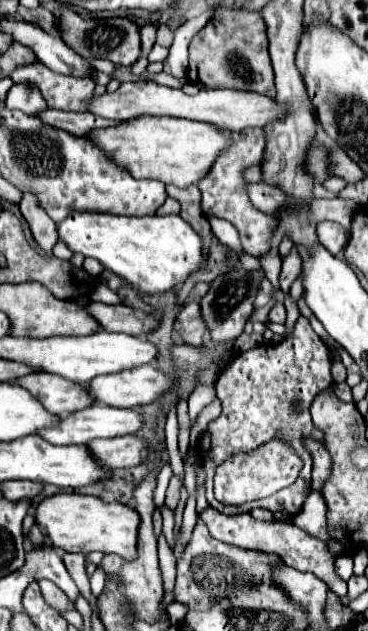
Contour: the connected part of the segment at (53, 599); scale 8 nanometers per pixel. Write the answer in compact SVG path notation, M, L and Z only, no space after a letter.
M39 580L39 586L41 586L41 592L47 600L49 606L53 606L55 610L63 610L63 608L71 608L73 604L67 600L67 596L49 580Z

